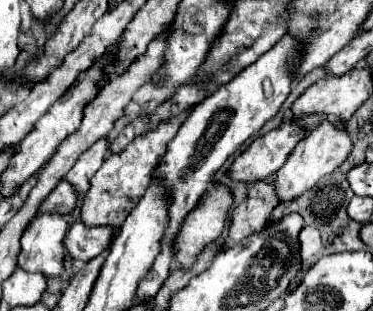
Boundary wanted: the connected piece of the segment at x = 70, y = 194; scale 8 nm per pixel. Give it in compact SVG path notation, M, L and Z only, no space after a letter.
M60 181L56 185L56 189L50 193L50 197L40 205L38 215L42 215L44 211L68 215L68 213L74 211L76 201L78 201L78 195L76 195L74 187L70 187L70 183L66 183L66 181Z

